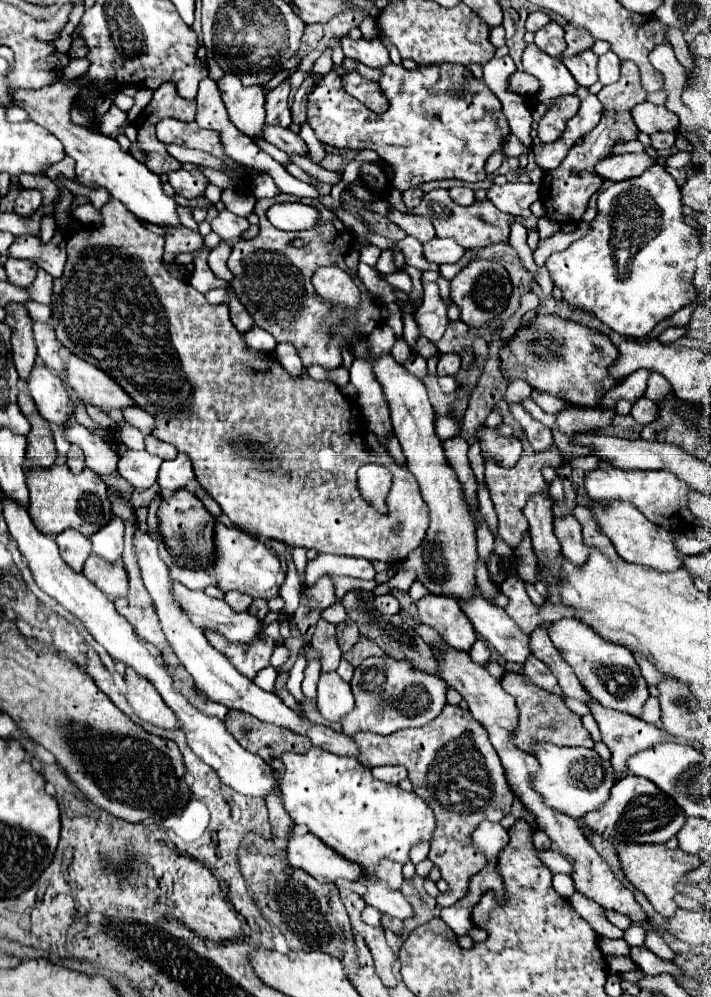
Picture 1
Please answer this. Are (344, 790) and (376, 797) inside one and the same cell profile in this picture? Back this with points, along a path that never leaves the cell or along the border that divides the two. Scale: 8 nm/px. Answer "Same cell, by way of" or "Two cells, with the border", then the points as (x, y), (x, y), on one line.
Same cell, by way of (360, 794)

